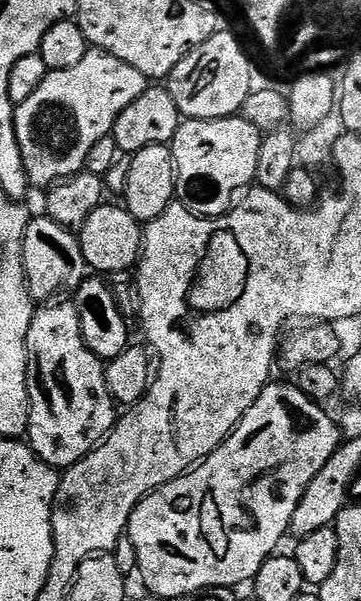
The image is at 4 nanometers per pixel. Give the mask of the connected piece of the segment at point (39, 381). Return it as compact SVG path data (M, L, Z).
M58 303L39 308L28 328L28 444L44 463L65 471L105 441L114 428L116 402L108 391L106 365L92 351L88 351L84 343L76 307L72 303L54 304Z

